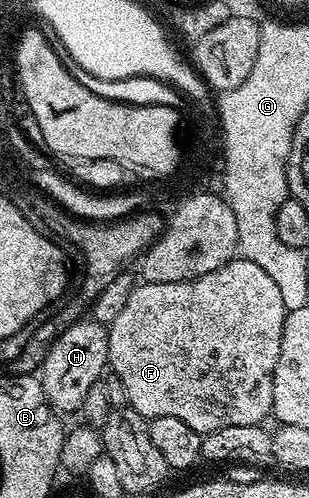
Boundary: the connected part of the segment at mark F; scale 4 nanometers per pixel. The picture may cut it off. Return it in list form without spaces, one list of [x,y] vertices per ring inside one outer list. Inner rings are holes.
[[[232,259],[222,265],[217,271],[206,273],[194,281],[178,281],[177,283],[139,283],[129,295],[129,303],[121,310],[121,315],[113,319],[107,330],[107,359],[110,372],[119,376],[123,389],[127,392],[126,404],[135,409],[145,419],[174,415],[176,419],[185,419],[193,431],[201,434],[212,433],[221,427],[234,425],[257,425],[266,422],[266,417],[272,412],[273,375],[277,367],[277,355],[281,351],[281,335],[288,310],[281,303],[281,291],[277,291],[277,283],[257,267],[257,263],[246,259]]]

